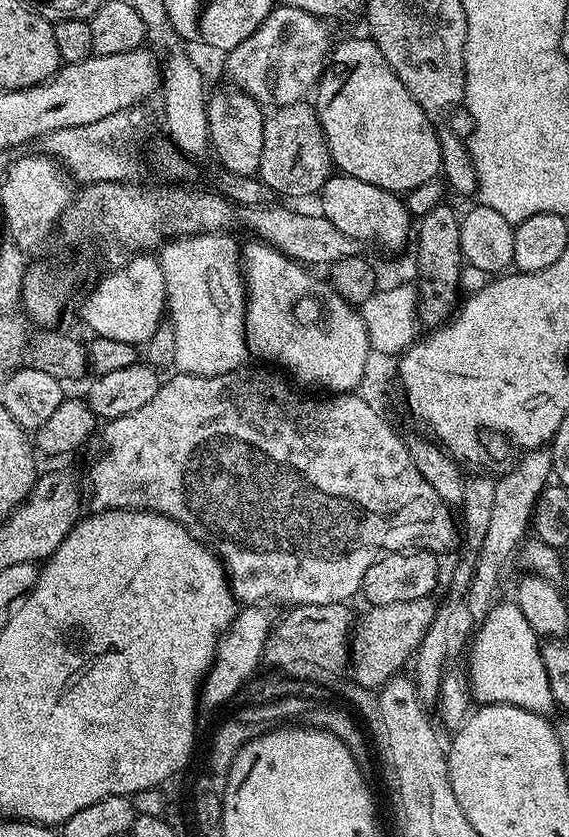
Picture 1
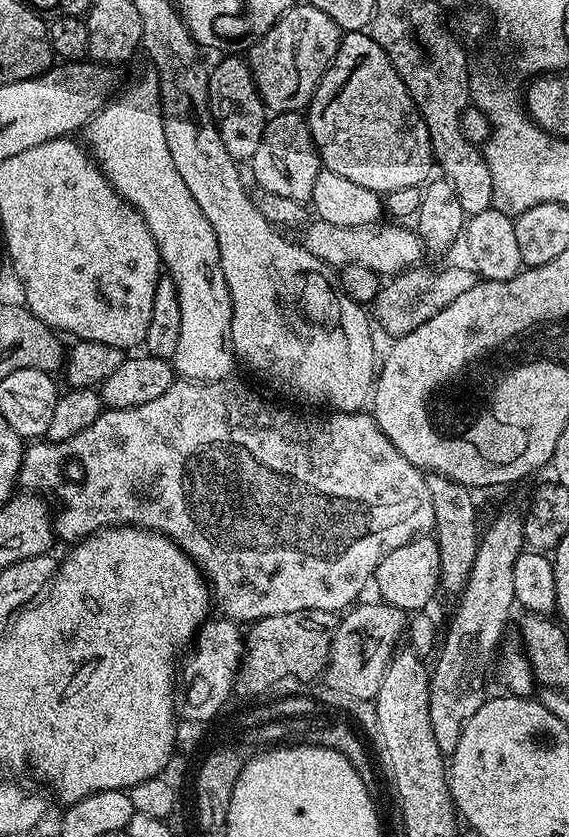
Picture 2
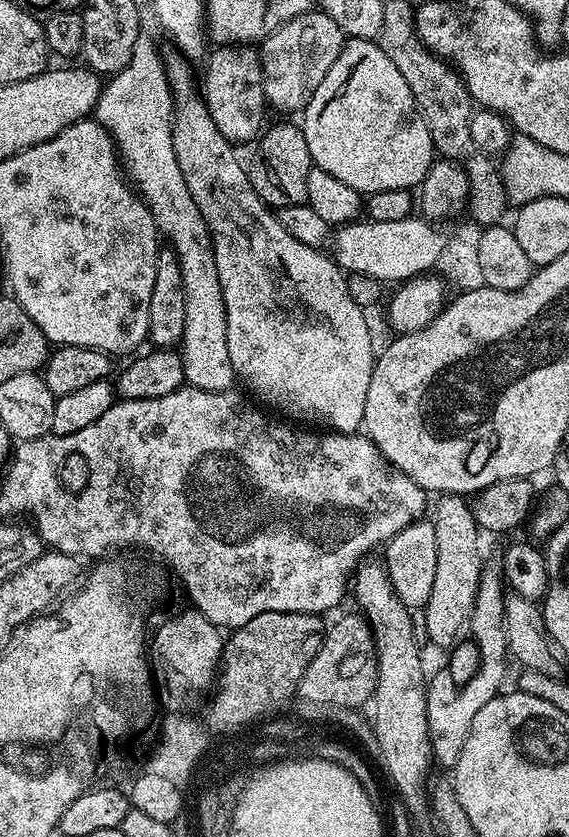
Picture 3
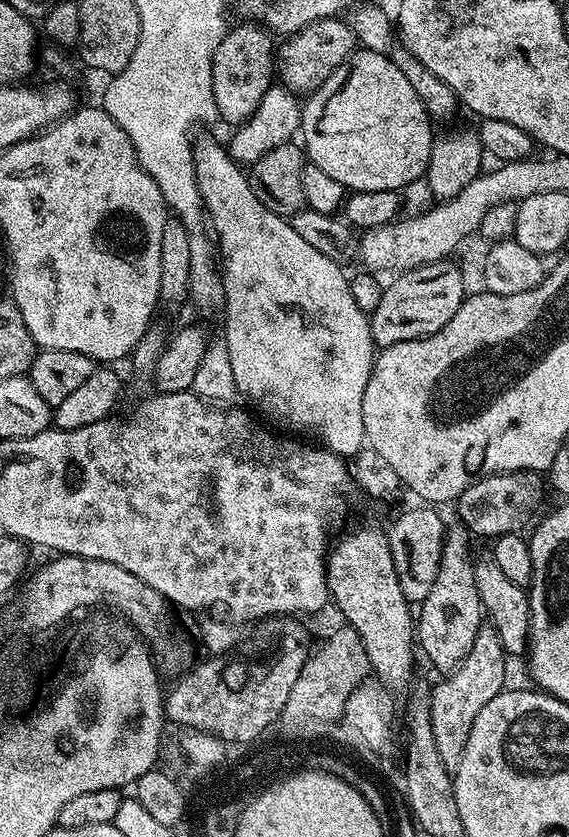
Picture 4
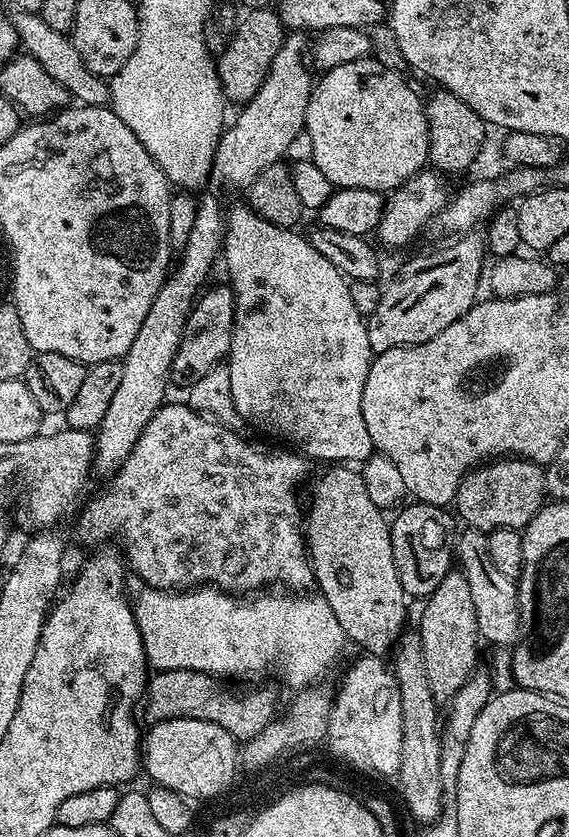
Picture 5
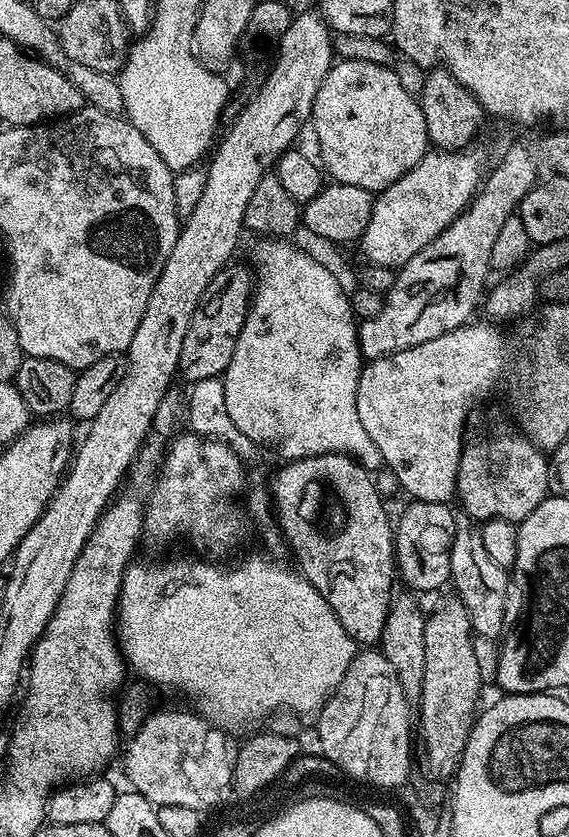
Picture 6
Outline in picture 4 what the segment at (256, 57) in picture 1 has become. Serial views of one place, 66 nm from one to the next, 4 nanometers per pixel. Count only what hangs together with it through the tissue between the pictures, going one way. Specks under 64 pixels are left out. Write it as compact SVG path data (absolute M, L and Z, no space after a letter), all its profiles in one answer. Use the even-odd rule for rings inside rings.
M344 18L310 22L310 26L287 37L283 43L284 45L281 48L279 45L278 51L275 53L274 68L278 73L279 83L297 94L311 94L318 86L322 86L322 82L326 82L326 78L330 78L330 74L334 74L334 70L338 70L338 66L342 66L342 62L346 62L346 58L358 47L354 30Z

